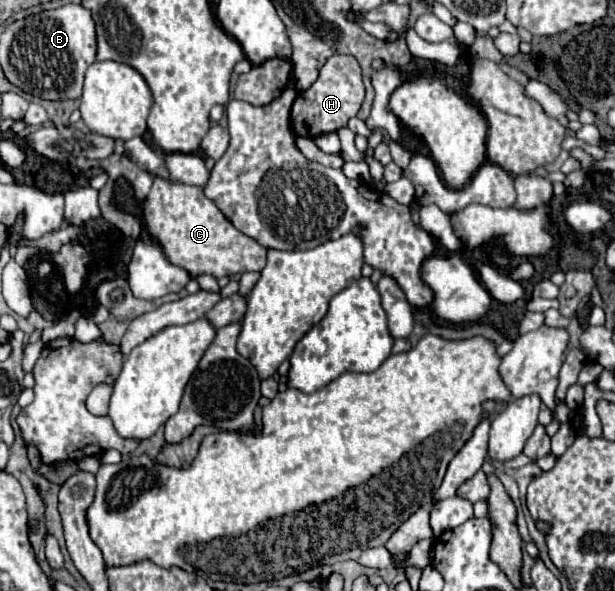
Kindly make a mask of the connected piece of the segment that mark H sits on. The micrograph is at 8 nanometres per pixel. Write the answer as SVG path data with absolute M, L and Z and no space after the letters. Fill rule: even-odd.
M330 56L324 64L318 80L306 90L300 92L292 106L292 126L298 136L318 136L318 132L334 132L346 126L350 116L356 116L364 100L364 84L360 64L354 56Z

